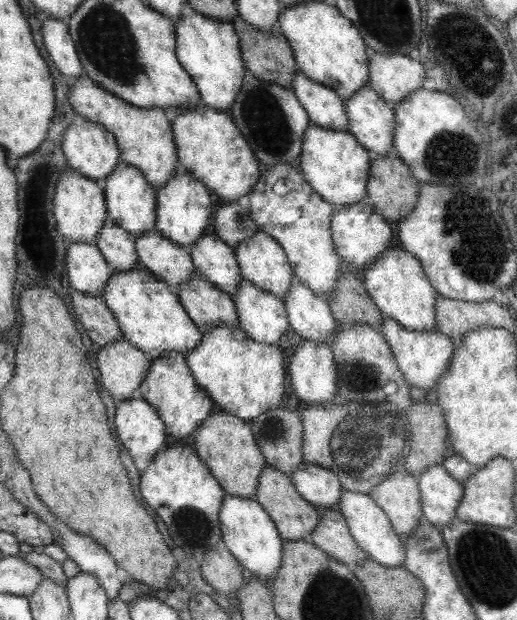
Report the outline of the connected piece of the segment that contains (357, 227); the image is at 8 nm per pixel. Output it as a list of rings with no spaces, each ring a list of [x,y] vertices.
[[[365,197],[353,206],[334,209],[330,223],[338,255],[349,267],[351,264],[357,265],[360,270],[374,263],[375,259],[383,254],[383,251],[391,248],[389,247],[391,229],[389,229],[389,225],[385,223],[385,219],[381,215],[371,211],[371,207],[374,207],[373,203]]]

